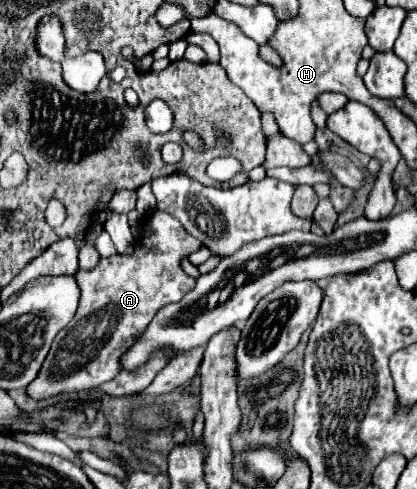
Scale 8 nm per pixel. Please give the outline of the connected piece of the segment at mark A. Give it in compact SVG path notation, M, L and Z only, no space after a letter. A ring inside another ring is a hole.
M154 211L144 227L152 233L144 233L138 239L136 255L110 255L100 259L94 269L78 269L78 311L54 337L40 373L26 387L26 395L34 401L46 401L60 393L78 393L114 379L120 373L120 355L148 327L152 315L192 291L196 279L182 271L180 259L200 249L202 243L188 235L180 221L164 211Z

